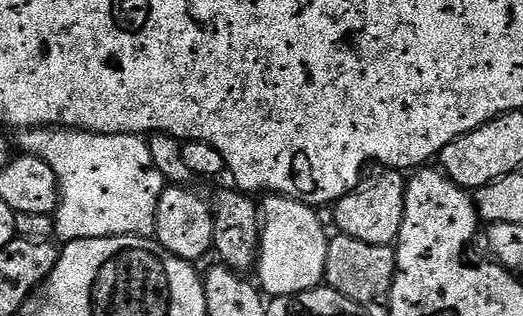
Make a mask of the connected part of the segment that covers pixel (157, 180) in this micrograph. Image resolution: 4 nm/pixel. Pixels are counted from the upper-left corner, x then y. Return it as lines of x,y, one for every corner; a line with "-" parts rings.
41,127
19,134
25,154
40,157
50,163
50,171
56,176
60,188
60,200
56,202
54,220
56,233
61,242
103,237
150,237
156,236
156,212
158,199
164,193
166,182
150,159
150,147
143,136
134,133
86,133
83,129

